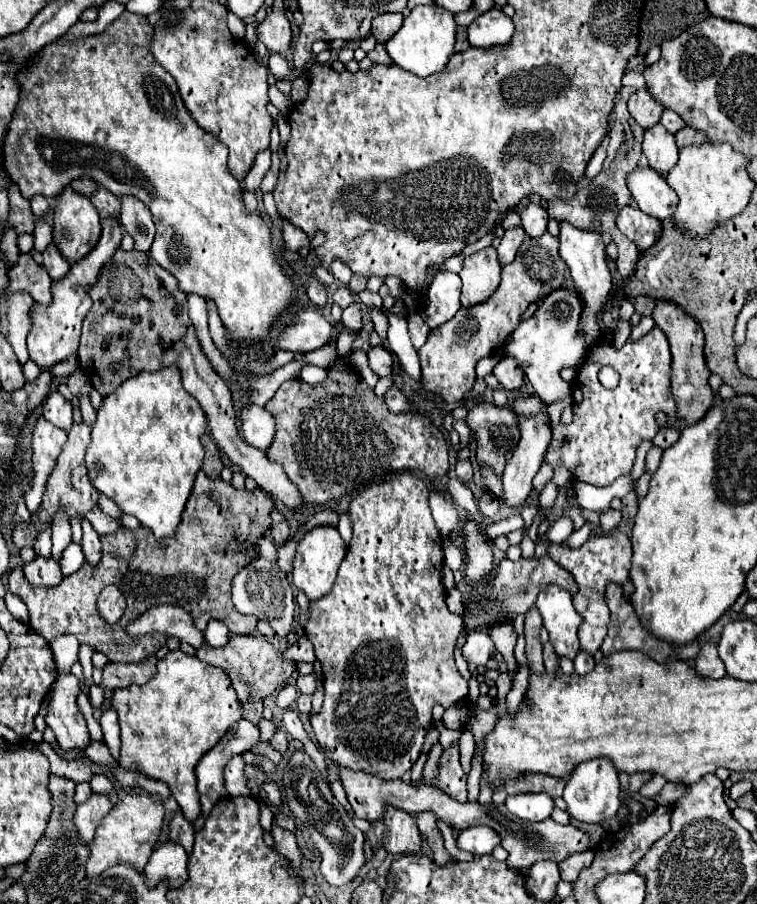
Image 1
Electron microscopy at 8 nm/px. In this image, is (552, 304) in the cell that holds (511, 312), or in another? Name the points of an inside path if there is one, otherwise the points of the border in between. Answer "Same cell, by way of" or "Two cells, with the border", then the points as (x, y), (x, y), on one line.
Two cells, with the border (540, 302), (540, 300), (543, 300), (545, 297), (547, 297), (549, 293), (552, 293), (557, 289), (563, 288)

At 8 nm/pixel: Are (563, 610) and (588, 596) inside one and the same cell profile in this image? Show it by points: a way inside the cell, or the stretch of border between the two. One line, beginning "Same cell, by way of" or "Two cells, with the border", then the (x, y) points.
Two cells, with the border (572, 596), (573, 605), (575, 606), (575, 609), (583, 616), (583, 624), (579, 627), (578, 632), (581, 650)

